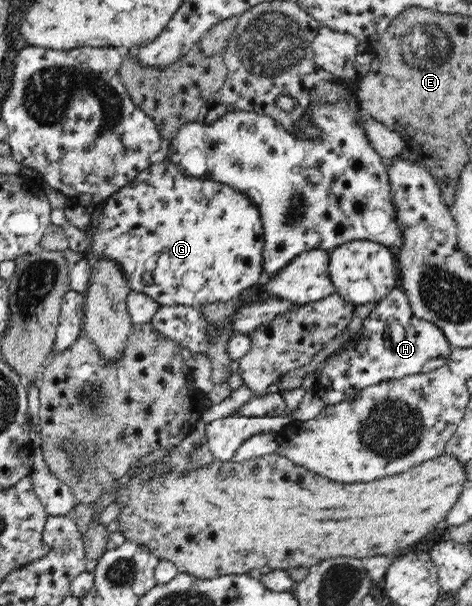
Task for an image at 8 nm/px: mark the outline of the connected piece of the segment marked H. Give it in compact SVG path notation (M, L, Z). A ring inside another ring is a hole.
M396 288L376 303L368 317L363 319L360 332L321 363L315 377L313 391L324 400L324 406L352 400L364 388L381 381L397 380L409 375L434 371L447 363L452 351L443 329L432 322L416 317L412 312L411 302L408 300L408 293Z

